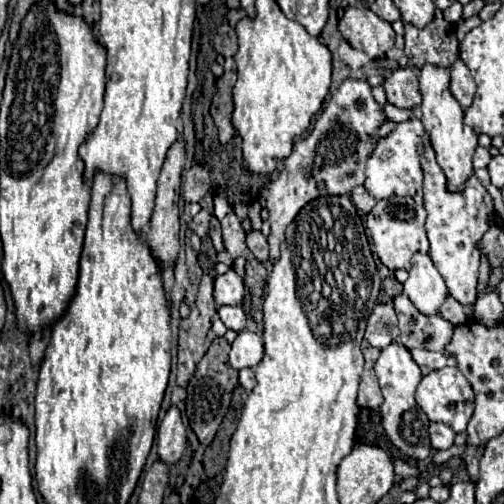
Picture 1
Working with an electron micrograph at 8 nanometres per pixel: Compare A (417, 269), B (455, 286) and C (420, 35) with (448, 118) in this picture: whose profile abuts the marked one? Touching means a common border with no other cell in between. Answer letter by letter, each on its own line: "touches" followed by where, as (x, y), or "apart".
A: apart
B: touches (444, 174)
C: touches (434, 64)

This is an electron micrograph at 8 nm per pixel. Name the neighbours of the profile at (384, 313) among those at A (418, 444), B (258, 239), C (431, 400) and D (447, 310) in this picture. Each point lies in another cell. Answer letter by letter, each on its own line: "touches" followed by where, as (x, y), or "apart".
A: touches (388, 344)
B: apart
C: apart
D: apart

